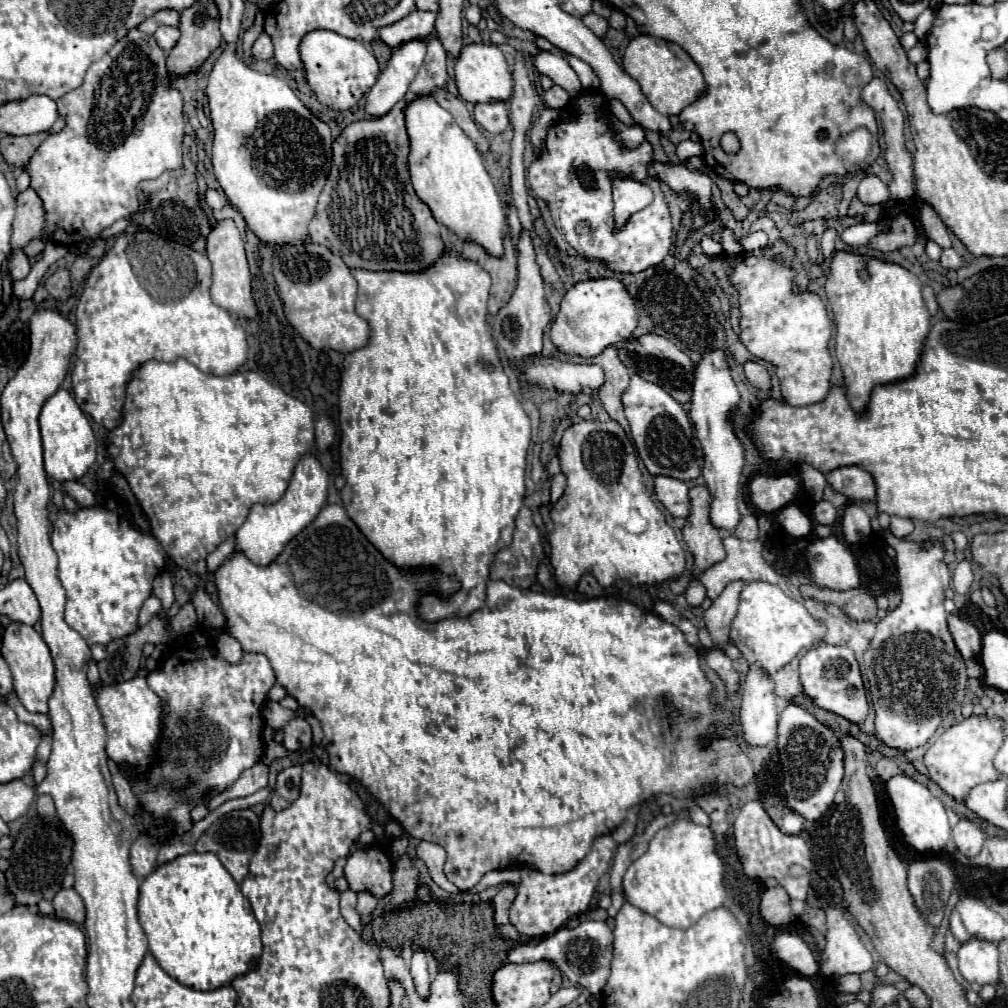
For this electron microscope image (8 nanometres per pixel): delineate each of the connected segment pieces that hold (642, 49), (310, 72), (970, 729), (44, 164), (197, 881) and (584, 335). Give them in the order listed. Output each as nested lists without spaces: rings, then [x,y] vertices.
[[[640,34],[630,40],[622,58],[624,72],[634,78],[648,102],[664,116],[680,114],[680,110],[692,104],[704,92],[704,78],[694,60],[674,42],[666,42],[648,34]]]
[[[314,30],[304,36],[300,56],[306,70],[306,80],[316,92],[318,100],[336,110],[350,110],[370,90],[380,74],[376,56],[358,40],[344,38],[330,30]]]
[[[972,714],[970,718],[950,726],[928,748],[928,752],[924,754],[924,764],[928,768],[928,776],[946,794],[950,794],[952,798],[962,802],[974,786],[1002,778],[1002,774],[994,768],[992,760],[994,760],[998,748],[1002,746],[1004,738],[1006,736],[1004,736],[1004,720],[1002,718],[988,718],[986,714],[982,714],[982,716]]]
[[[138,28],[130,30],[122,40],[118,40],[112,50],[100,60],[100,62],[94,62],[88,72],[86,72],[86,78],[82,82],[82,86],[70,90],[68,94],[64,94],[62,98],[58,98],[58,112],[60,116],[66,120],[66,126],[56,132],[56,134],[50,134],[42,144],[40,148],[36,150],[36,154],[32,156],[30,164],[26,166],[26,172],[32,176],[32,188],[40,194],[42,202],[44,202],[44,210],[46,210],[46,234],[44,234],[44,242],[50,240],[52,242],[60,242],[60,244],[66,244],[66,246],[74,246],[76,242],[84,240],[84,238],[96,238],[104,228],[108,228],[110,224],[114,224],[116,220],[120,218],[126,218],[128,214],[136,212],[138,210],[138,182],[142,180],[154,180],[158,178],[164,170],[176,170],[182,166],[182,138],[184,138],[184,118],[182,118],[182,94],[172,88],[170,84],[170,78],[168,78],[168,72],[166,72],[166,54],[160,50],[160,46],[156,44],[156,40],[144,32],[140,32]]]
[[[212,852],[182,854],[148,874],[140,884],[138,918],[148,936],[148,948],[162,970],[194,990],[214,990],[230,984],[232,978],[248,972],[250,960],[262,954],[260,926],[252,914],[250,902]]]
[[[600,278],[584,280],[574,284],[562,298],[560,312],[552,322],[550,338],[554,346],[566,354],[592,358],[598,356],[610,344],[632,338],[634,328],[638,326],[638,308],[634,298],[628,294],[624,282],[618,278]]]

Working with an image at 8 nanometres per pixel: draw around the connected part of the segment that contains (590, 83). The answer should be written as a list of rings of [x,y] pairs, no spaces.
[[[566,56],[566,60],[568,60],[568,64],[574,68],[574,72],[578,74],[578,78],[580,78],[580,82],[582,82],[582,88],[586,90],[586,88],[590,88],[590,90],[598,90],[598,86],[600,86],[600,80],[598,80],[598,76],[594,74],[594,70],[586,64],[586,62],[582,62],[580,58],[576,58],[576,56]]]

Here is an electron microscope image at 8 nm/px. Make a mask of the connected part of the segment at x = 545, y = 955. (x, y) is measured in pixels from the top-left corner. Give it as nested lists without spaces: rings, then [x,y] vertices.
[[[582,922],[574,930],[560,928],[552,936],[540,940],[538,944],[518,944],[508,950],[504,962],[538,962],[538,960],[552,960],[560,968],[560,972],[572,982],[588,988],[594,996],[602,994],[602,988],[610,974],[610,958],[612,958],[612,930],[606,922]]]

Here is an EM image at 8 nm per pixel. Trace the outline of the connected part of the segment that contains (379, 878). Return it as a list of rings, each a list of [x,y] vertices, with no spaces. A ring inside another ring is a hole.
[[[380,846],[356,850],[348,856],[344,876],[352,892],[370,892],[382,898],[392,890],[392,860]]]

